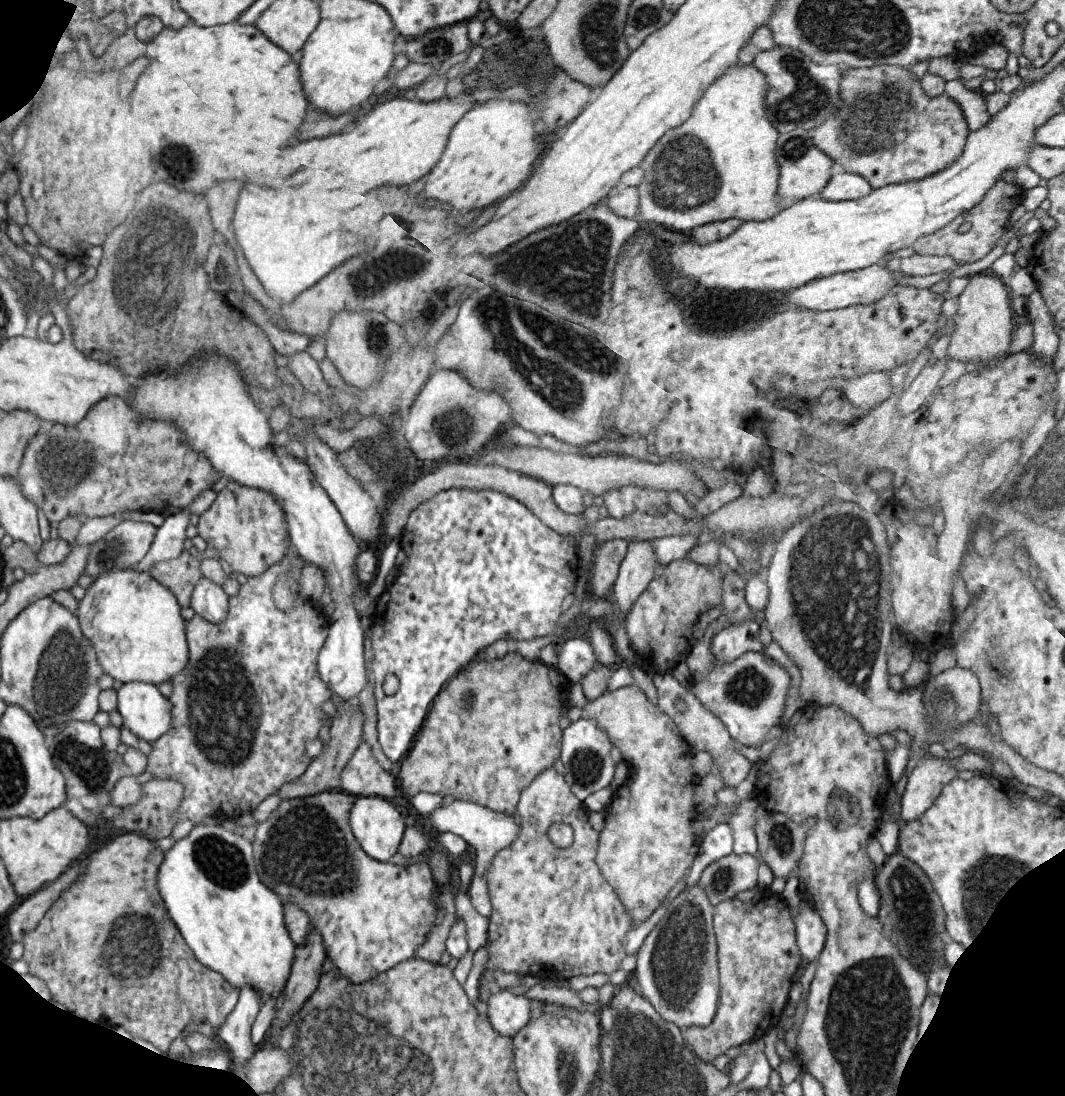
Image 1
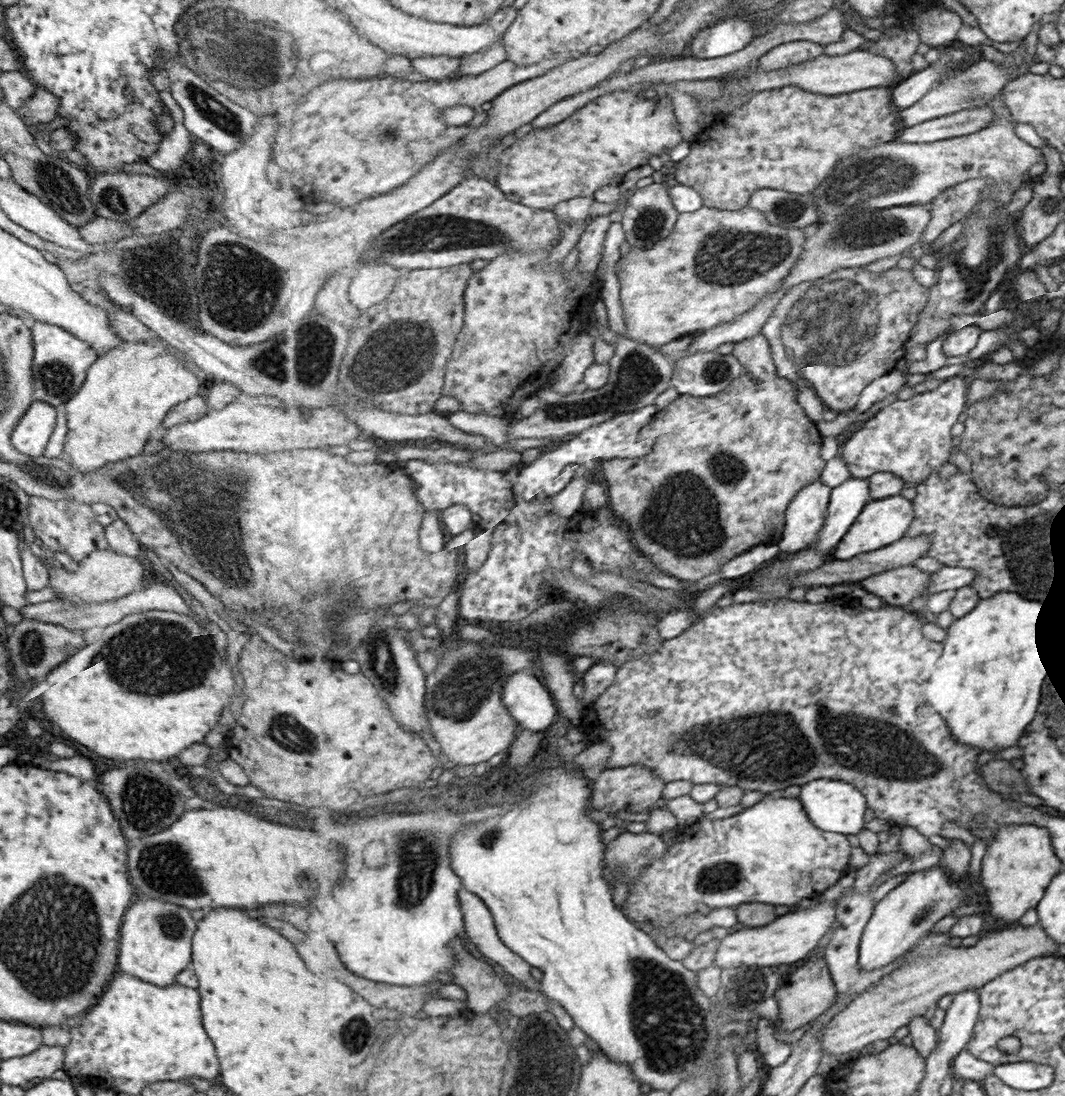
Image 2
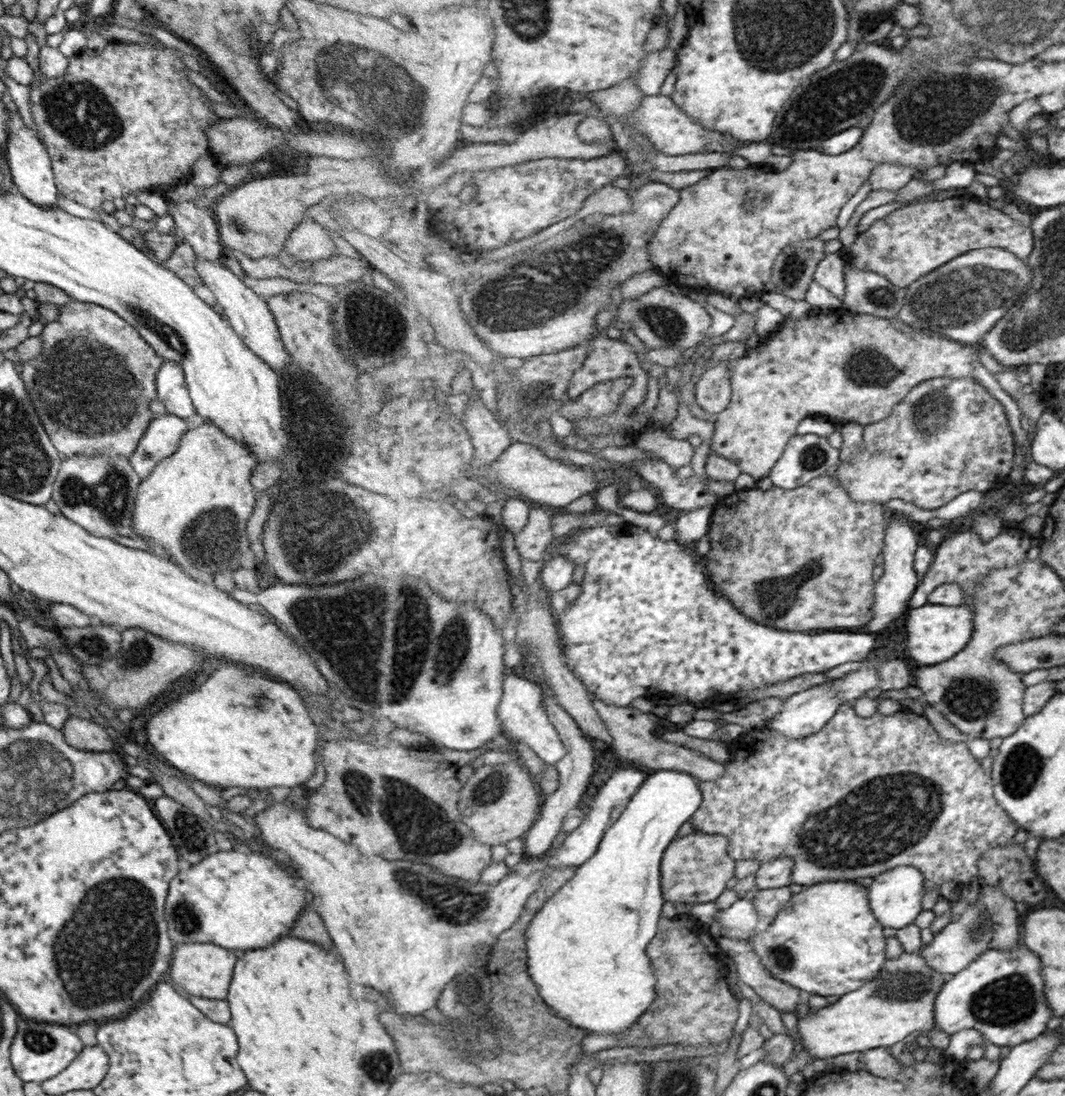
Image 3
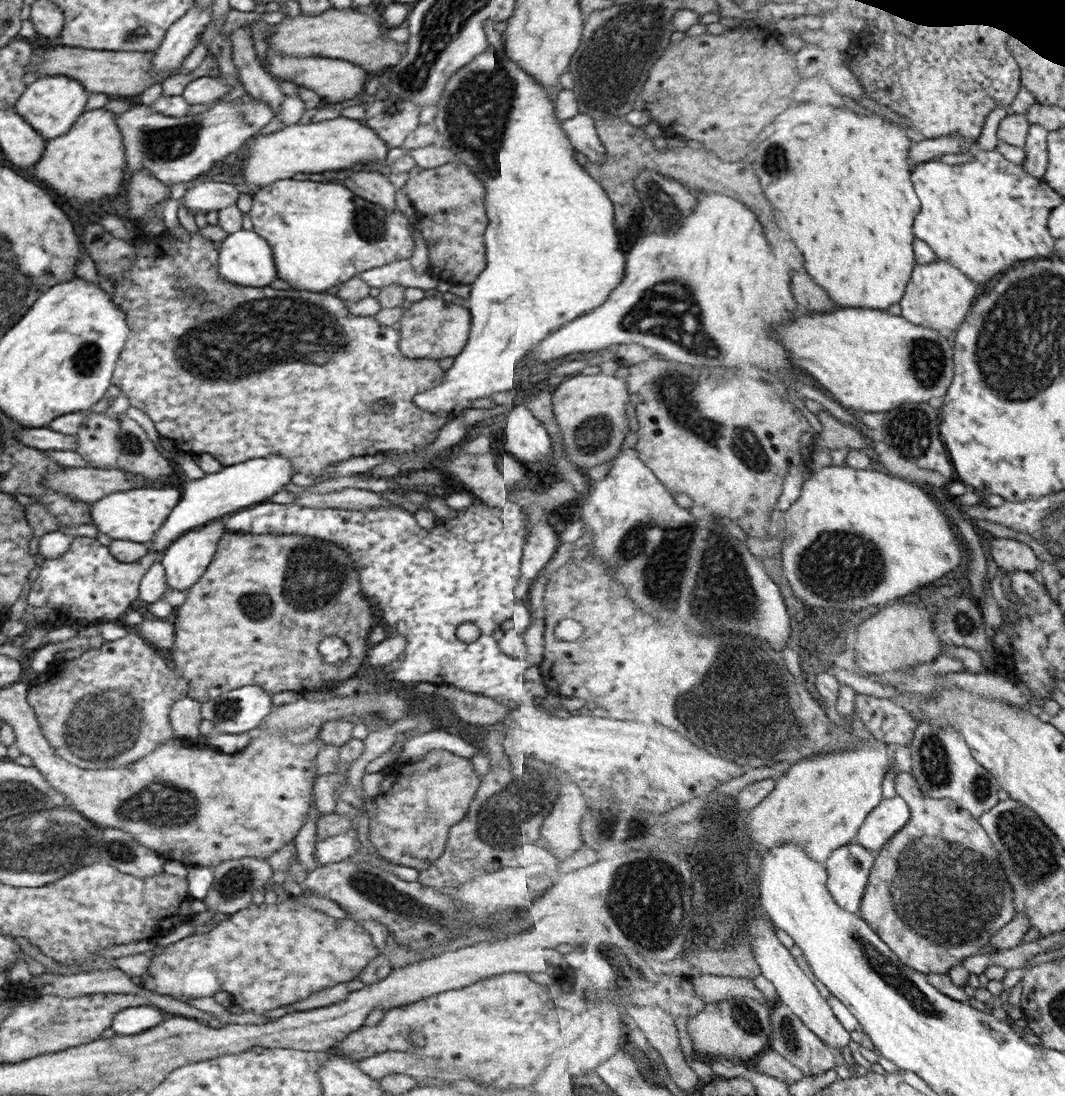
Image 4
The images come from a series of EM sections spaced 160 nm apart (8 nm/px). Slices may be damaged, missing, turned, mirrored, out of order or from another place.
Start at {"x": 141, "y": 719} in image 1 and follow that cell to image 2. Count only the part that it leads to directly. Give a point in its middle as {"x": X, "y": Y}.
{"x": 842, "y": 808}

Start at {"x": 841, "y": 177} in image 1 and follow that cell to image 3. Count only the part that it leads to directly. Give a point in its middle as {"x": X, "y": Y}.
{"x": 172, "y": 389}

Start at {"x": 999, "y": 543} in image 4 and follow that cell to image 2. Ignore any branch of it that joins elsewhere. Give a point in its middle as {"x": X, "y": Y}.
{"x": 1, "y": 719}

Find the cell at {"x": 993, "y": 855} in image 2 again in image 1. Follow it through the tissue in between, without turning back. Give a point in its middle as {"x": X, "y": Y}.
{"x": 34, "y": 854}

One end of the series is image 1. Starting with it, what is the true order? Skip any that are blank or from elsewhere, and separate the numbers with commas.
1, 3, 4, 2

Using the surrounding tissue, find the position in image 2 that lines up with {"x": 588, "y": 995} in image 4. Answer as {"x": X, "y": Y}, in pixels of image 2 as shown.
{"x": 275, "y": 179}

